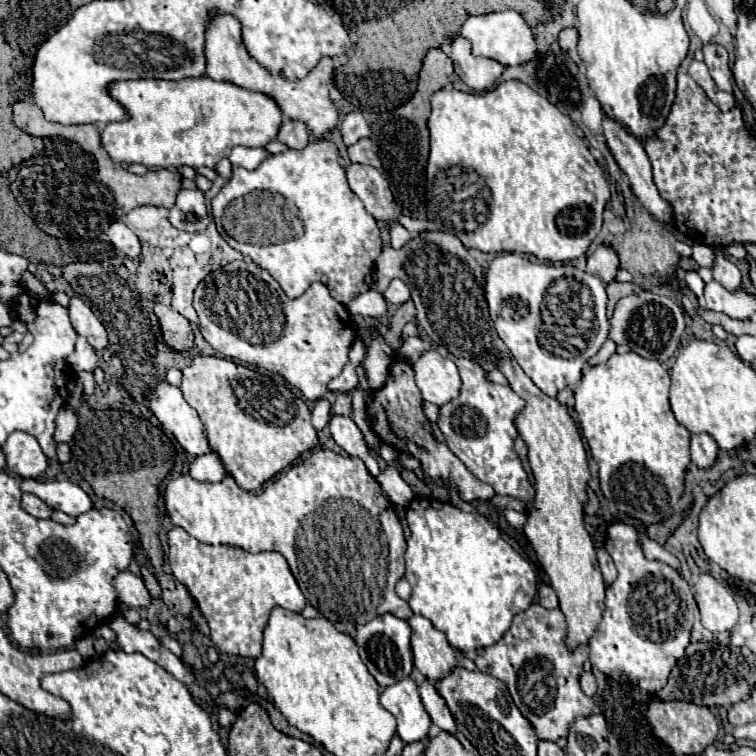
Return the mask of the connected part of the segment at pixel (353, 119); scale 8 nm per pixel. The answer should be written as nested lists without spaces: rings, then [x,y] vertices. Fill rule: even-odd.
[[[352,111],[344,117],[342,125],[340,125],[340,131],[342,131],[342,137],[344,137],[344,143],[350,147],[354,145],[358,139],[362,137],[370,137],[370,127],[366,123],[366,119],[362,117],[360,111]]]

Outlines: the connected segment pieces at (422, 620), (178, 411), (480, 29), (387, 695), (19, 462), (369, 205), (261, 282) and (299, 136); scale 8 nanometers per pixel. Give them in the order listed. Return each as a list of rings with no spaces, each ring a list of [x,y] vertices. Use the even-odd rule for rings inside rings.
[[[422,615],[408,619],[412,627],[412,653],[414,665],[430,681],[440,681],[458,667],[458,651],[446,641],[444,633],[438,633],[434,625]]]
[[[166,381],[160,383],[150,399],[150,409],[164,429],[168,429],[190,455],[204,455],[212,451],[198,413],[184,401],[178,387]]]
[[[500,11],[500,13],[468,17],[460,29],[460,35],[472,43],[474,55],[494,59],[506,67],[508,65],[522,65],[536,55],[534,35],[532,35],[530,27],[526,25],[526,21],[522,19],[522,15],[516,11]]]
[[[410,677],[386,687],[380,695],[380,705],[396,717],[398,735],[404,743],[428,739],[432,719],[420,701],[416,683]]]
[[[14,431],[2,449],[8,461],[8,469],[24,479],[36,479],[48,467],[48,457],[42,453],[38,441],[24,431]]]
[[[352,163],[346,167],[346,175],[348,175],[350,189],[360,197],[366,211],[376,221],[384,221],[386,227],[390,229],[398,219],[398,211],[390,185],[382,177],[382,173],[370,165]]]
[[[250,259],[228,263],[204,277],[194,291],[194,309],[200,319],[202,337],[220,357],[278,373],[310,401],[322,399],[328,393],[328,381],[342,373],[348,363],[348,349],[356,337],[356,323],[352,321],[348,309],[332,299],[326,285],[314,283],[302,297],[288,299],[274,277]]]
[[[284,119],[280,131],[278,131],[278,141],[288,145],[290,149],[304,149],[310,139],[308,139],[308,129],[300,121],[290,121]]]

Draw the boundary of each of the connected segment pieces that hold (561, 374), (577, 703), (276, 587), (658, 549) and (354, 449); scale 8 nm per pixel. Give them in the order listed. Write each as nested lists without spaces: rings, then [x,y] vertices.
[[[502,253],[502,255],[496,255],[496,259],[490,263],[488,267],[488,275],[486,275],[486,301],[488,301],[488,307],[492,303],[492,321],[494,321],[494,327],[500,335],[500,339],[506,343],[506,347],[510,349],[510,353],[514,355],[514,359],[518,361],[518,365],[524,369],[524,373],[550,397],[556,397],[556,393],[564,387],[570,387],[574,385],[580,377],[582,377],[582,367],[586,365],[586,361],[596,355],[596,351],[602,347],[602,343],[606,341],[608,337],[608,317],[606,317],[606,303],[608,303],[608,297],[606,297],[606,285],[602,281],[598,281],[598,277],[586,273],[586,271],[580,271],[572,265],[540,265],[540,263],[530,263],[524,255],[518,255],[518,253]]]
[[[532,603],[520,611],[512,627],[502,639],[476,657],[476,667],[484,673],[506,683],[514,703],[522,715],[534,725],[538,739],[556,741],[568,735],[570,723],[582,717],[590,717],[594,701],[580,689],[582,665],[588,659],[588,645],[580,645],[570,653],[564,645],[566,621],[560,609],[544,609],[540,603]]]
[[[174,527],[168,531],[168,563],[172,575],[186,585],[206,617],[214,647],[232,657],[258,659],[262,655],[263,631],[274,607],[296,613],[306,607],[306,597],[286,559],[276,551],[250,553],[232,545],[206,545],[182,527]]]
[[[646,533],[640,535],[640,547],[642,547],[646,559],[656,559],[656,561],[674,565],[674,569],[680,569],[680,561],[670,551],[666,551],[662,545],[658,545],[656,541],[652,541]]]
[[[332,415],[330,419],[330,433],[334,437],[334,441],[352,457],[360,457],[368,471],[376,477],[380,471],[378,471],[378,463],[370,457],[368,453],[368,445],[364,441],[364,435],[362,431],[356,427],[356,423],[350,419],[350,417],[338,417],[338,415]]]

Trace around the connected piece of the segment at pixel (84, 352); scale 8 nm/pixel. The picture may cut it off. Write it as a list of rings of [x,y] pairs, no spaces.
[[[78,337],[76,345],[74,345],[74,351],[66,357],[66,363],[74,371],[90,371],[90,373],[94,373],[94,369],[98,367],[98,357],[96,357],[96,351],[92,349],[92,345],[84,337]]]

